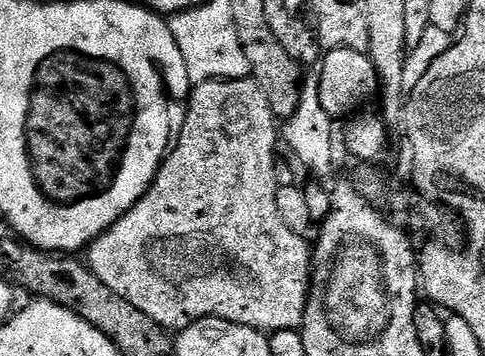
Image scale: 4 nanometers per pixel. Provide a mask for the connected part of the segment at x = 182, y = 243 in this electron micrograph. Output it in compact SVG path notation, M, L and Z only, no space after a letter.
M218 79L202 81L192 90L187 102L185 125L181 128L179 142L170 148L156 180L148 192L141 197L141 201L130 211L124 213L107 232L101 234L92 245L88 246L87 264L111 291L119 291L123 299L135 303L139 311L151 315L159 324L170 331L180 330L182 327L198 321L204 317L222 317L252 329L268 331L270 334L281 329L300 330L305 324L305 308L309 303L311 278L314 274L314 250L305 242L306 238L288 225L279 207L279 184L277 185L277 141L279 145L279 119L273 113L269 97L261 88L261 82L256 79L242 79L231 81Z

